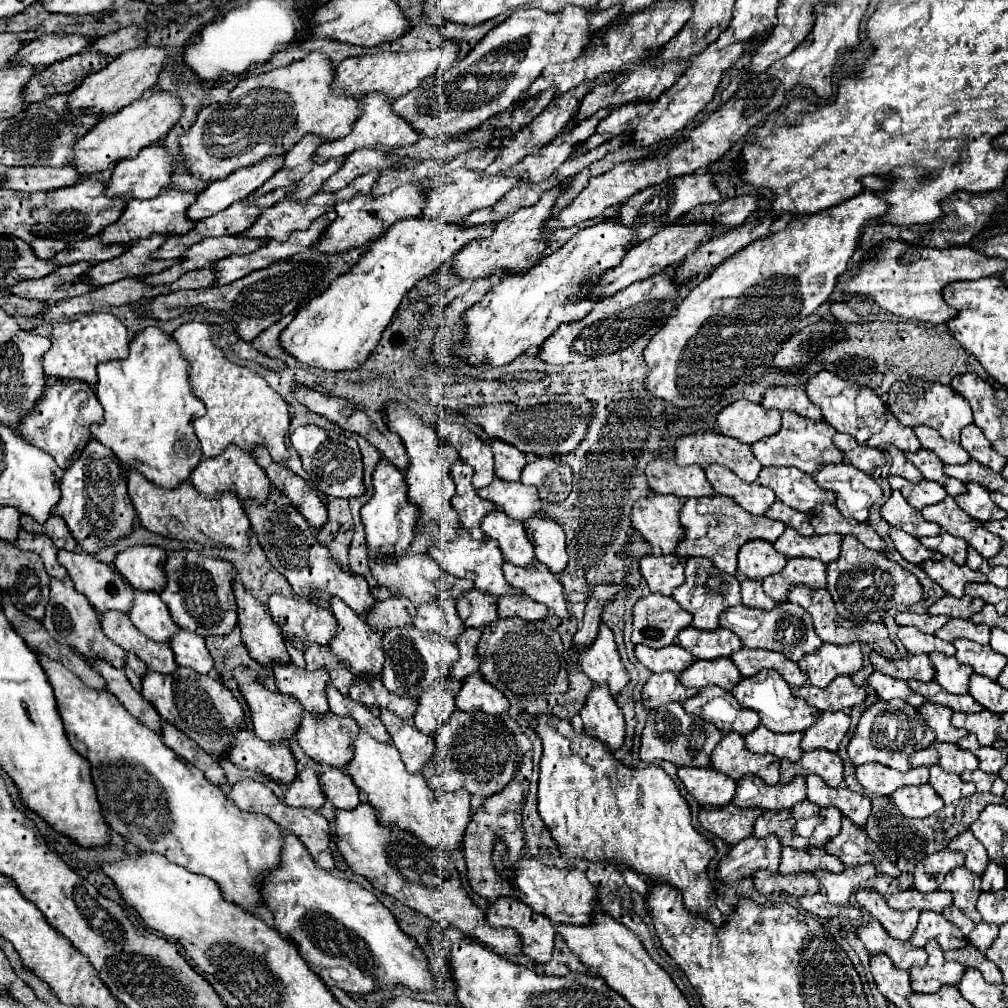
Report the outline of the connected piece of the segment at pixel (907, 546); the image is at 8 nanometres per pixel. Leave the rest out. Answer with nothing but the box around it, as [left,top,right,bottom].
[890,528,936,564]

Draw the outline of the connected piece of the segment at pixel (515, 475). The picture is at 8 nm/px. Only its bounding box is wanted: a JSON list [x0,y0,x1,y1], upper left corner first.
[490,440,526,480]

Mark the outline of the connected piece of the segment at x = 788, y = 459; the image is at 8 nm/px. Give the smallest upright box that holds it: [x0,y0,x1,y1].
[750,410,844,474]

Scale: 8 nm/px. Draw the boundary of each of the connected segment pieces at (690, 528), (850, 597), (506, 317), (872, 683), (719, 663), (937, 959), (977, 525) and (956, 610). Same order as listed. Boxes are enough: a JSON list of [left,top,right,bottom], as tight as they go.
[[676,494,786,574],[826,536,922,622],[456,218,634,366],[866,672,926,706],[680,658,742,692],[910,940,964,992],[922,496,1002,558],[928,596,984,620]]

